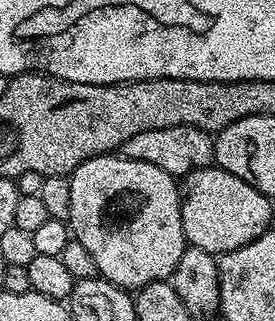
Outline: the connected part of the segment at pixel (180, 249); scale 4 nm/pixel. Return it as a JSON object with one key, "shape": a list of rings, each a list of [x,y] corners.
{"shape":[[[104,155],[94,157],[88,161],[82,161],[69,176],[71,179],[69,192],[72,198],[69,203],[69,211],[71,212],[69,222],[70,232],[73,234],[74,240],[79,241],[81,247],[85,247],[85,251],[89,251],[89,255],[93,255],[96,274],[128,291],[137,291],[154,281],[166,281],[170,279],[177,267],[177,263],[181,263],[181,255],[189,248],[187,236],[181,227],[181,207],[183,206],[183,202],[181,200],[181,189],[177,184],[176,178],[169,176],[165,171],[161,171],[161,167],[157,167],[153,163],[134,161],[122,155]]]}

